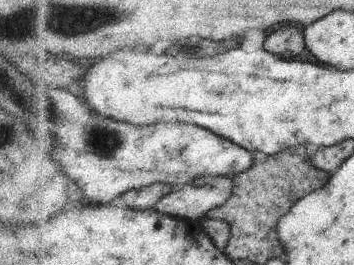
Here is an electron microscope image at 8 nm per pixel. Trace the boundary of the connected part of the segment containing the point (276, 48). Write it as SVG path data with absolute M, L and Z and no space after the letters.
M282 24L265 42L267 50L288 60L297 59L305 47L303 28L295 24Z

